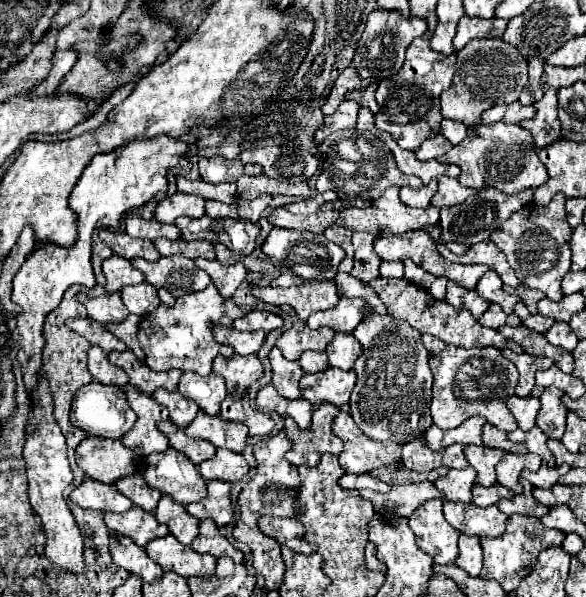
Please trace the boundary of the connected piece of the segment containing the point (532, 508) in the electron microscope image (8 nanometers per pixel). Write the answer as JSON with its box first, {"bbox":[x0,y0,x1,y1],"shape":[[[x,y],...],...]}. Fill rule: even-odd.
{"bbox":[497,478,549,518],"shape":[[[521,478],[521,486],[523,486],[523,494],[515,494],[511,498],[505,498],[503,502],[497,502],[497,508],[507,516],[511,516],[515,512],[527,514],[527,516],[537,516],[537,518],[545,516],[549,512],[549,508],[539,504],[539,502],[535,502],[535,498],[531,496],[533,486],[525,478]]]}

